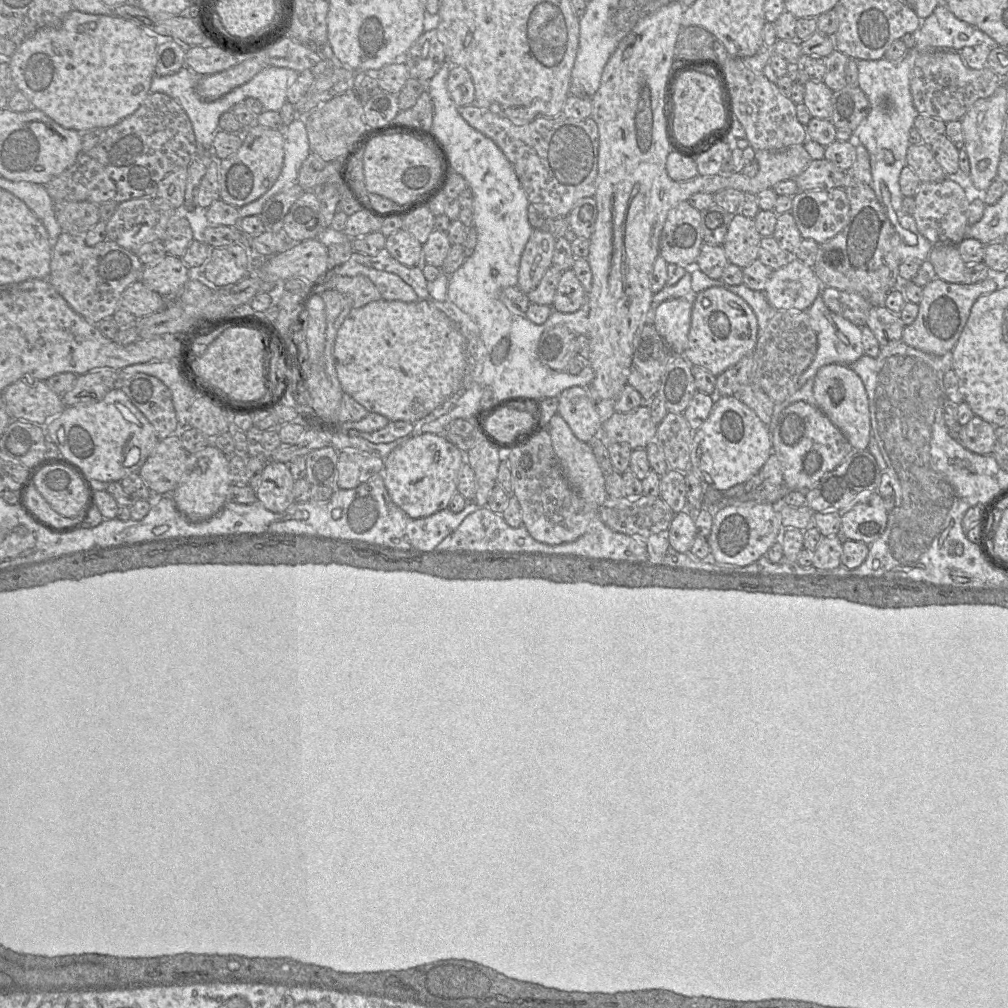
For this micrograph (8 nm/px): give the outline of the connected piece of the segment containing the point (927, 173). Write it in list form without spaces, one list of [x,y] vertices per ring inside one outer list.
[[[910,144],[906,154],[906,166],[909,166],[920,182],[940,182],[948,176],[937,163],[926,144]]]

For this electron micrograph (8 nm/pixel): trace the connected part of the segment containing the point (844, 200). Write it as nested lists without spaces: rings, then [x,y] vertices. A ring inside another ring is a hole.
[[[843,188],[799,192],[792,197],[792,214],[803,239],[812,239],[819,245],[841,232],[849,221],[850,204]]]

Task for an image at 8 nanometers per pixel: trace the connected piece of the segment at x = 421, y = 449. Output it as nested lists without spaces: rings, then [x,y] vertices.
[[[432,433],[411,435],[384,459],[383,481],[391,500],[409,517],[424,518],[447,508],[453,495],[458,493],[458,473],[464,462],[464,452],[444,435]]]

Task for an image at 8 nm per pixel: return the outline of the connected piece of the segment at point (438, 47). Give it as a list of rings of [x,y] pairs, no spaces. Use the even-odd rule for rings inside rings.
[[[437,29],[424,31],[405,54],[409,77],[428,82],[446,61]]]

